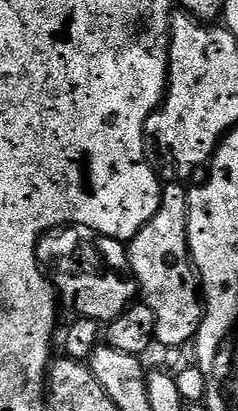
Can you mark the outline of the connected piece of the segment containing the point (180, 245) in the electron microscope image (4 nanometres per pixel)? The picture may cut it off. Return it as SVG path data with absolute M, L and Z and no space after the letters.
M180 184L163 185L160 193L158 214L142 226L142 230L127 245L128 266L131 279L134 281L142 302L154 312L156 319L157 345L164 348L180 348L183 344L191 345L196 339L196 331L200 328L200 320L204 316L202 293L198 287L198 277L192 266L192 258L188 255L188 194L189 189Z

